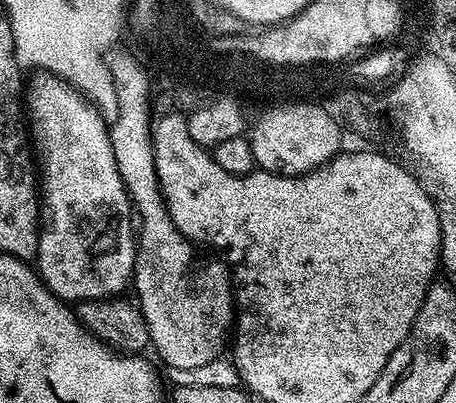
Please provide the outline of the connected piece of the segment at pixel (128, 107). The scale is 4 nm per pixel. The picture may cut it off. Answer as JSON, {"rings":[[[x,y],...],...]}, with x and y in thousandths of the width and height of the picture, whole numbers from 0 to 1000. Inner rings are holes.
{"rings":[[[257,127],[241,139],[239,164],[257,221],[261,278],[239,323],[248,390],[300,536],[294,739],[327,806],[331,861],[366,898],[364,908],[373,916],[432,916],[482,888],[491,878],[489,859],[496,851],[500,859],[520,779],[507,677],[487,640],[436,643],[430,605],[379,558],[349,469],[344,409],[336,400],[336,196],[329,184],[322,189],[300,139]]]}

